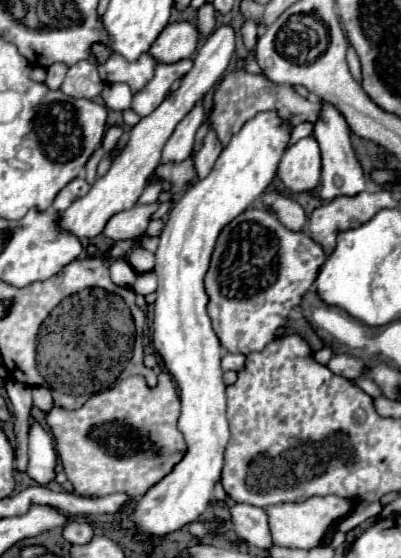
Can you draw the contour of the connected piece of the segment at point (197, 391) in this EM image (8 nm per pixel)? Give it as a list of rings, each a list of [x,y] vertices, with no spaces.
[[[277,110],[259,112],[249,122],[243,124],[243,128],[231,138],[231,142],[223,148],[219,154],[213,170],[207,178],[195,180],[183,194],[183,198],[171,208],[169,218],[165,222],[165,228],[161,232],[159,248],[155,252],[155,268],[159,286],[157,286],[157,300],[153,310],[153,346],[161,354],[169,374],[177,380],[181,390],[181,418],[179,418],[179,430],[185,436],[187,442],[187,454],[185,458],[173,468],[169,476],[165,476],[157,486],[145,492],[145,496],[137,502],[133,520],[137,524],[137,540],[145,540],[143,534],[149,536],[163,536],[167,532],[175,532],[181,526],[195,522],[199,514],[209,506],[209,500],[213,496],[213,486],[221,476],[223,468],[223,450],[229,442],[229,426],[225,418],[225,384],[221,380],[221,342],[217,334],[211,328],[211,318],[207,314],[207,302],[209,296],[205,292],[203,278],[209,270],[209,260],[217,242],[219,232],[235,220],[241,212],[245,212],[271,184],[277,172],[277,164],[281,160],[281,154],[285,152],[291,138],[291,120],[281,118]]]

